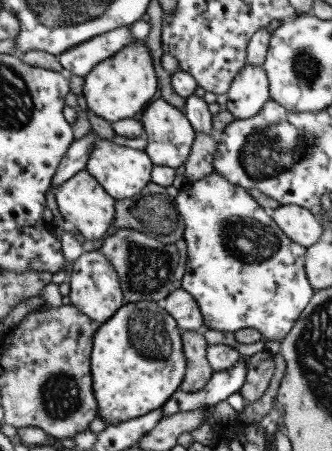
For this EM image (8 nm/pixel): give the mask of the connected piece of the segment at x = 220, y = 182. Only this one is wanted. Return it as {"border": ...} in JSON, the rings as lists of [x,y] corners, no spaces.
{"border":[[[215,171],[181,187],[174,202],[184,222],[182,238],[186,262],[180,288],[197,303],[203,325],[229,333],[243,328],[255,329],[267,339],[281,341],[314,292],[304,272],[306,248],[287,238],[272,221],[270,213],[261,208],[246,189],[227,182]]]}

